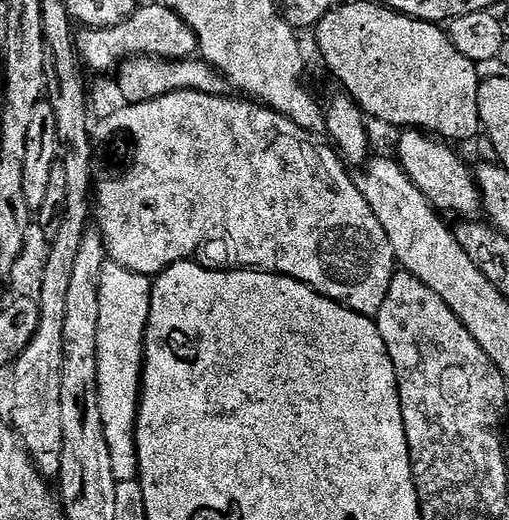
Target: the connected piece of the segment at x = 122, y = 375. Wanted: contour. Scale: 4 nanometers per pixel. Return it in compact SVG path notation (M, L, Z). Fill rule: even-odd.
M107 261L102 269L98 295L100 320L96 324L96 376L100 420L104 424L104 440L108 440L108 456L112 456L112 472L117 483L138 477L138 404L142 401L142 363L146 361L146 329L150 315L150 288L147 275L137 274Z

